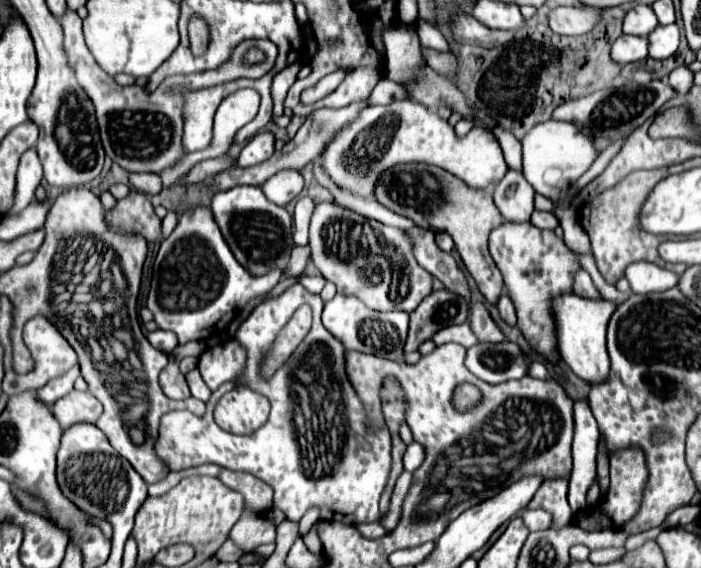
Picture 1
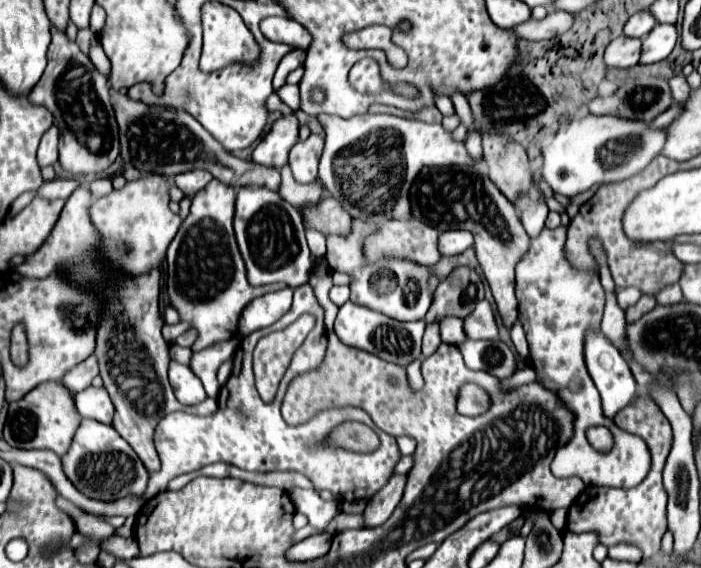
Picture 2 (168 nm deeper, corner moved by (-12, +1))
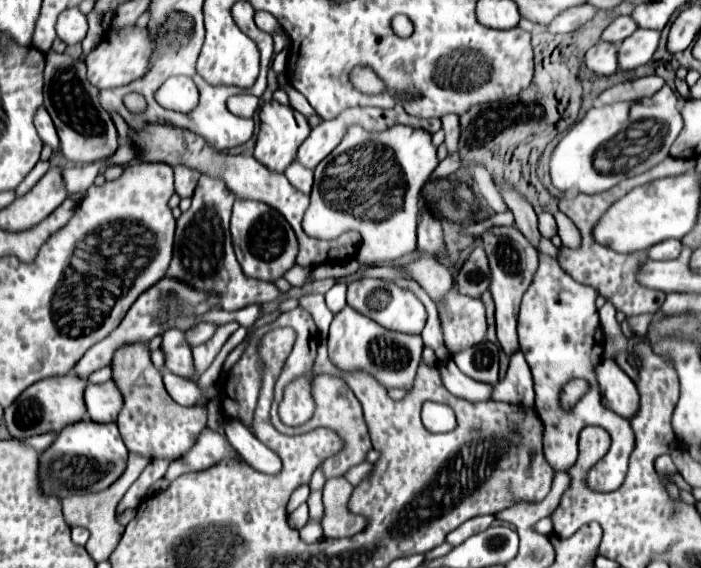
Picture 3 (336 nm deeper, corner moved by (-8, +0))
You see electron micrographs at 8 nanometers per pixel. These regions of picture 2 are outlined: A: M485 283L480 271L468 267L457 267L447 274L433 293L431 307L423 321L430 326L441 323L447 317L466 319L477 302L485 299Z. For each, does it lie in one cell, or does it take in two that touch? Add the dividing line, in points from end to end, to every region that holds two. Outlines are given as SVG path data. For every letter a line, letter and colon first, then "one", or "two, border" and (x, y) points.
A: one

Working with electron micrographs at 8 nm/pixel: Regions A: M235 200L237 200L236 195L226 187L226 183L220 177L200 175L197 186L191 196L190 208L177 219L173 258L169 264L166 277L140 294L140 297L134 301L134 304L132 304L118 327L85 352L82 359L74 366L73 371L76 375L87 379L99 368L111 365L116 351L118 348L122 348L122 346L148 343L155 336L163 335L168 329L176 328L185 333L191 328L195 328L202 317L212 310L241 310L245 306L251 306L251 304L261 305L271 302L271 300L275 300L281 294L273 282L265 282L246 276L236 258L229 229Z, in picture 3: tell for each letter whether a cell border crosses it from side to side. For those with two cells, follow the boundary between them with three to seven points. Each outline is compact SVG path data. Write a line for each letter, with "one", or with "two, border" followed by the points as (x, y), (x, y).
A: two, border (166, 277), (179, 279), (194, 289), (213, 293), (217, 297), (221, 308)

